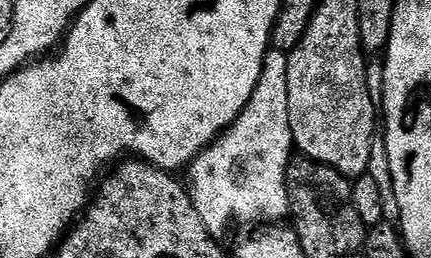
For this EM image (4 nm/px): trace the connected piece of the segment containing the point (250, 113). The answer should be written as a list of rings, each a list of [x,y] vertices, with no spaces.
[[[269,48],[264,57],[262,75],[258,79],[258,87],[254,87],[254,95],[250,95],[250,103],[234,119],[234,123],[224,133],[220,134],[211,145],[187,166],[188,181],[186,188],[192,195],[192,202],[198,211],[198,219],[206,223],[206,231],[217,239],[224,239],[228,228],[235,221],[241,221],[244,227],[260,227],[265,223],[280,223],[289,216],[288,188],[286,175],[288,163],[294,156],[292,132],[290,131],[290,95],[286,83],[288,70],[288,54]]]

